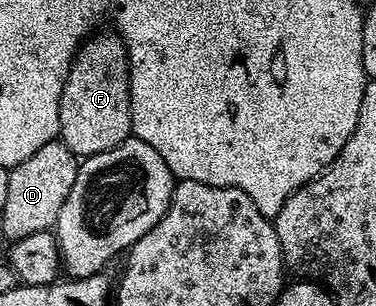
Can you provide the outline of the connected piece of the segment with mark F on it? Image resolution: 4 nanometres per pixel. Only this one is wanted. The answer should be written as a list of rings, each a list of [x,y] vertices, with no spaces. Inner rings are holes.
[[[100,34],[90,35],[77,48],[77,56],[73,58],[73,64],[67,73],[67,81],[63,85],[63,93],[59,101],[60,142],[66,143],[78,157],[88,157],[110,151],[111,148],[118,147],[123,140],[133,135],[131,93],[129,92],[129,55],[125,51],[125,43],[120,35]]]

